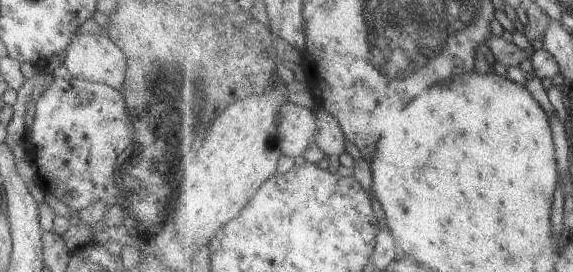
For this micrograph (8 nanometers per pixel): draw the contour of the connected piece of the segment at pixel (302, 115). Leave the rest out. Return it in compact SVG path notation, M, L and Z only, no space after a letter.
M287 103L281 109L281 151L289 157L301 157L319 135L318 114L307 107Z

